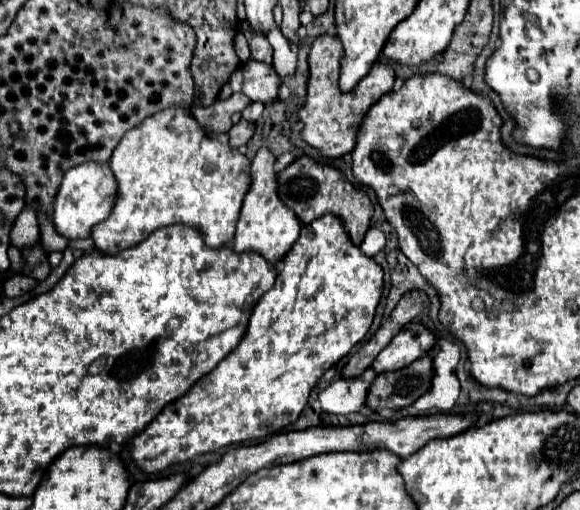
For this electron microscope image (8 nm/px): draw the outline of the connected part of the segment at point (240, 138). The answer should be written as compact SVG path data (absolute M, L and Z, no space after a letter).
M243 118L239 124L235 124L229 130L229 144L233 144L233 148L239 148L253 136L253 132L255 132L255 126Z

